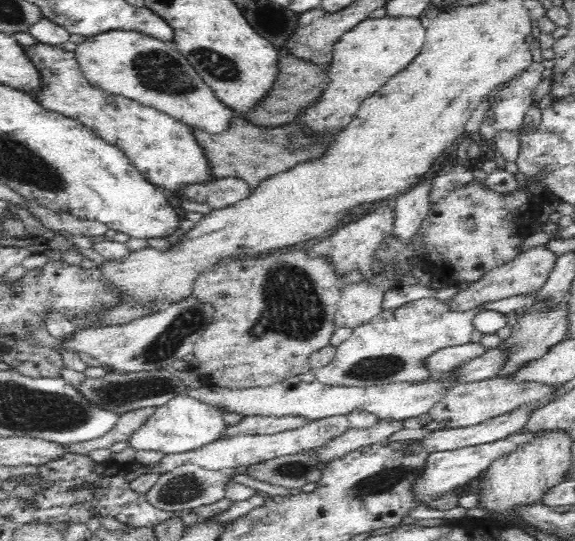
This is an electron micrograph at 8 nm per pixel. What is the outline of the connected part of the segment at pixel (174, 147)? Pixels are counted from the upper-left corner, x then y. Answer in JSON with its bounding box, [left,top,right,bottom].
[26,42,219,198]

